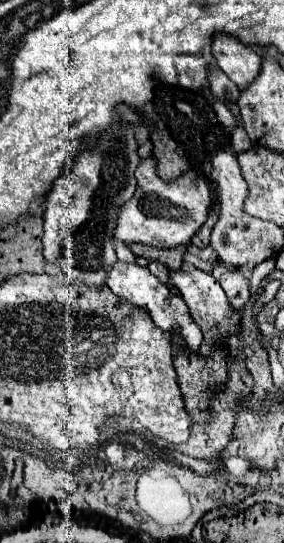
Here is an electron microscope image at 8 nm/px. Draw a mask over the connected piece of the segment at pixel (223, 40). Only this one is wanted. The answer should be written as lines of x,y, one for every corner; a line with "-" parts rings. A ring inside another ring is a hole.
214,34
214,60
238,88
248,86
260,74
262,64
254,48
242,46
228,34

